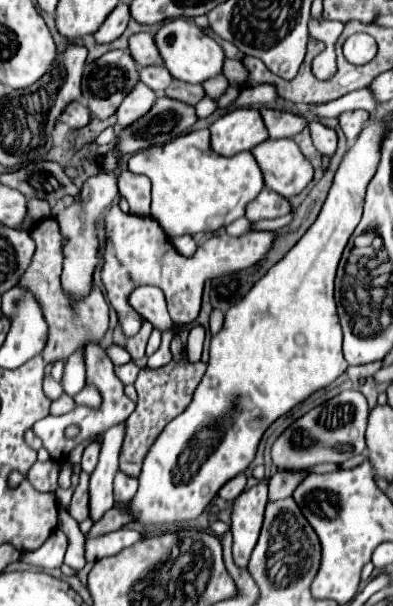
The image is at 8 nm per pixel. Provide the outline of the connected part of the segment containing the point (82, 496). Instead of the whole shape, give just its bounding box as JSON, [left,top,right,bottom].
[69,481,89,521]

